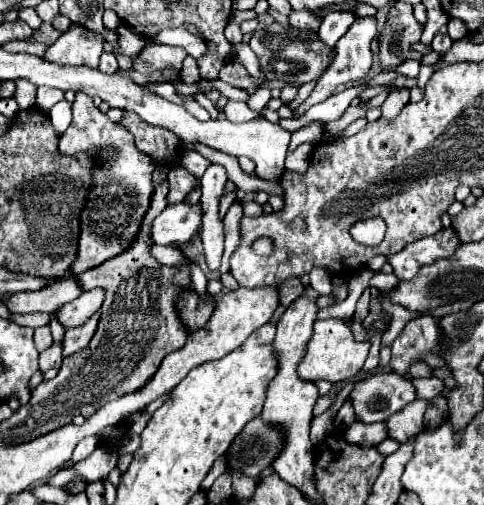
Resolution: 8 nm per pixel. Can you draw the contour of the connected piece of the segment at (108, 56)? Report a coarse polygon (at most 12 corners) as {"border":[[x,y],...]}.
{"border":[[103,53],[99,63],[101,73],[113,73],[117,59],[113,53]]}

